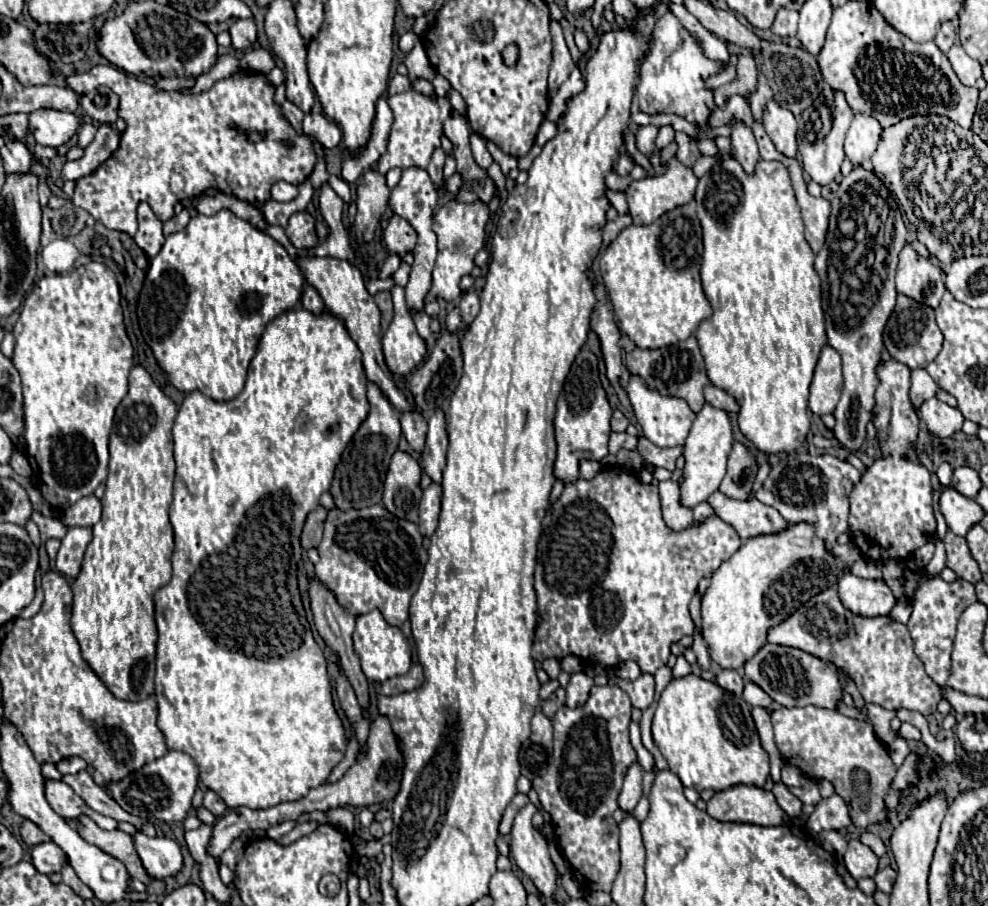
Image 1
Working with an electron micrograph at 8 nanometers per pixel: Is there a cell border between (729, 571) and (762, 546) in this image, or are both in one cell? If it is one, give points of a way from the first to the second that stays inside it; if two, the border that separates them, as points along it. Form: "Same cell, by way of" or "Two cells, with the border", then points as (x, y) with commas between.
Same cell, by way of (745, 557)

